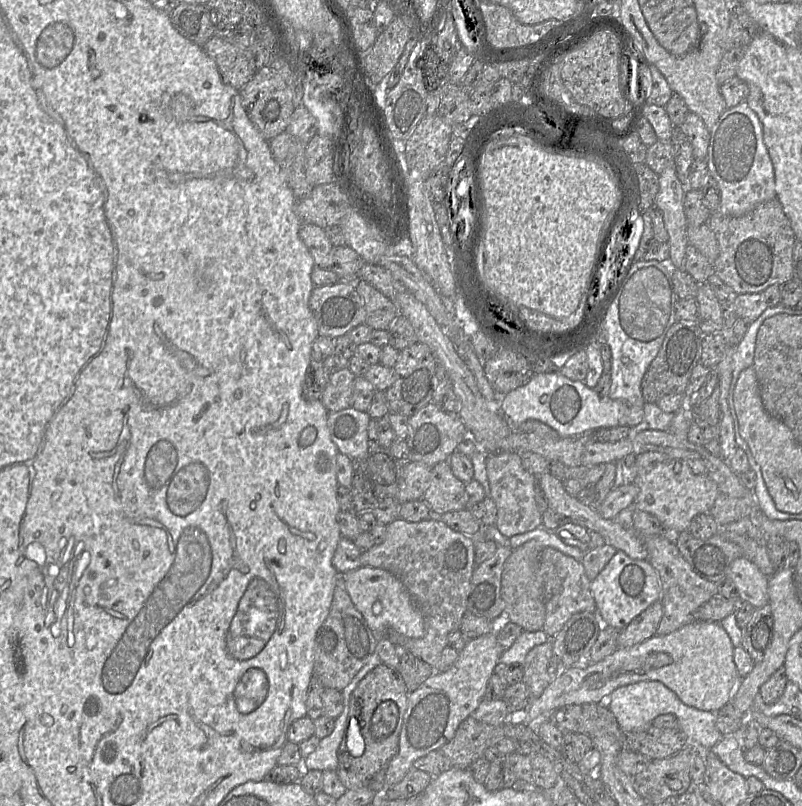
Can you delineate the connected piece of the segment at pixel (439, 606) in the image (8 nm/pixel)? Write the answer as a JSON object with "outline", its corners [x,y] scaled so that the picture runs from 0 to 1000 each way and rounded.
{"outline":[[[498,641],[481,655],[479,672],[450,686],[450,701],[479,706],[496,717],[509,732],[530,774],[530,787],[525,792],[509,792],[494,784],[484,785],[481,792],[500,809],[510,809],[541,828],[549,819],[552,805],[559,801],[559,788],[574,779],[576,767],[582,758],[586,720],[594,703],[591,667],[537,644],[509,648]]]}

